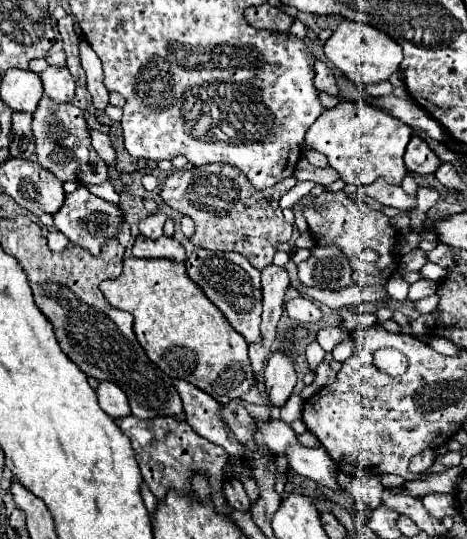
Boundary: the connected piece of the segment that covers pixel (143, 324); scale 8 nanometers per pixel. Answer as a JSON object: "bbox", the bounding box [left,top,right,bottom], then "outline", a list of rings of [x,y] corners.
{"bbox":[101,257,253,405],"outline":[[[127,257],[123,261],[123,273],[103,281],[101,293],[113,307],[129,311],[135,317],[133,331],[137,341],[149,359],[171,379],[185,379],[223,405],[241,397],[253,385],[247,341],[187,277],[183,263]]]}

